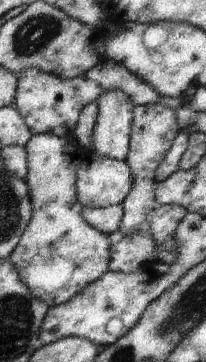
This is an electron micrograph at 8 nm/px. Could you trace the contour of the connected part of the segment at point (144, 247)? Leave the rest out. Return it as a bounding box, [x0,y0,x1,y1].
[108,229,158,273]

